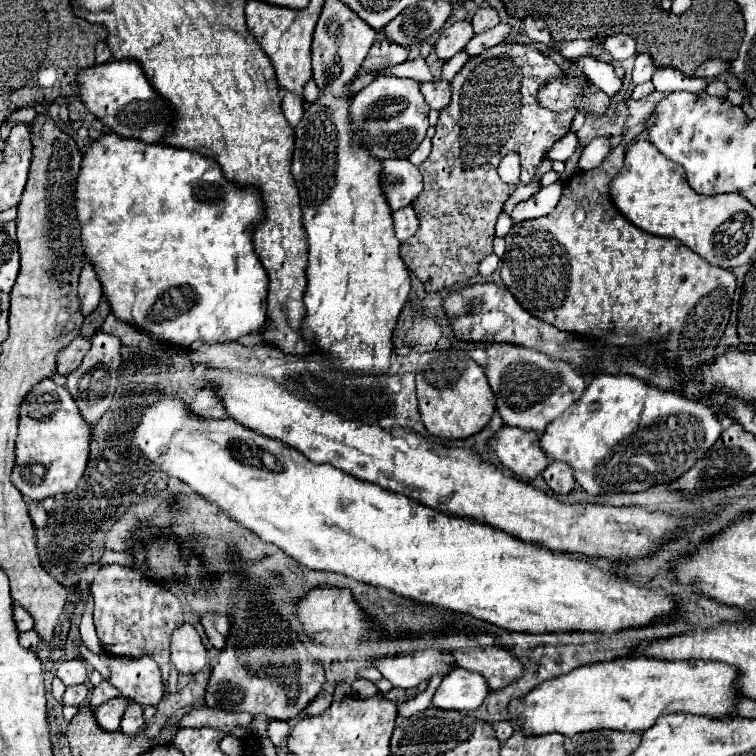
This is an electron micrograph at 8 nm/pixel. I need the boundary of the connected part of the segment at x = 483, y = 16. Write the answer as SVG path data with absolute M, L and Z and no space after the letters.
M479 8L475 12L471 24L473 24L473 30L479 34L479 32L485 32L485 30L497 26L499 24L499 16L497 16L497 12L493 8Z

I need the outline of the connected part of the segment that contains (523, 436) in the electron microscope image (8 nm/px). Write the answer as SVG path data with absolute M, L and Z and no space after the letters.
M503 426L489 444L499 462L521 478L535 478L549 466L547 456L539 452L539 436L535 432Z

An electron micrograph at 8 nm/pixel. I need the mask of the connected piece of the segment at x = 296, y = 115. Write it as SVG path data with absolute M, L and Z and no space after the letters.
M285 92L281 108L283 108L283 114L285 114L287 122L294 129L297 126L297 122L299 122L299 118L301 118L301 114L303 114L303 100L301 100L301 96L293 94L293 92Z

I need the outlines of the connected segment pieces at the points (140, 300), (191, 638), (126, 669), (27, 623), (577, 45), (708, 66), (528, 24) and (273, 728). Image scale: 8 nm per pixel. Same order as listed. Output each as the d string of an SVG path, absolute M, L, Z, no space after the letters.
M105 132L97 140L93 140L81 160L81 172L77 176L77 186L75 186L75 210L77 210L77 220L81 228L81 242L83 242L83 258L93 264L97 278L101 282L101 290L105 300L111 306L111 312L127 324L133 324L135 328L149 332L163 342L169 342L173 346L189 346L191 342L231 342L237 340L243 334L249 332L259 332L265 326L267 320L267 272L261 266L259 258L255 256L253 248L253 228L259 220L263 220L263 202L255 188L239 188L231 182L225 180L221 168L211 160L201 156L195 150L185 150L185 148L173 148L165 144L147 144L141 140L131 140L131 138L119 138L115 132Z
M181 624L171 634L171 662L181 674L197 674L207 664L207 650L191 624Z
M111 658L111 666L113 666L113 670L111 670L109 682L119 690L119 694L123 698L129 698L141 706L157 706L161 702L165 688L163 688L163 680L161 680L161 670L153 658L137 658L137 660Z
M15 606L15 622L17 622L17 628L19 628L21 632L31 630L33 624L35 624L33 618L31 618L31 614L29 614L29 612L23 612L21 606Z
M575 40L573 44L561 46L561 56L563 58L575 58L575 56L585 54L585 48L587 48L587 40Z
M707 60L705 64L699 66L699 70L695 72L694 77L699 78L715 78L715 76L721 76L729 70L731 62L713 62L713 60Z
M527 18L527 20L523 20L523 30L525 30L525 34L531 38L531 40L535 40L535 42L543 42L543 44L547 44L547 46L551 46L553 48L553 44L551 44L551 36L549 36L549 32L547 32L547 26L543 24L543 20L539 20L539 18Z
M273 720L273 722L269 722L269 730L267 732L269 732L271 742L275 746L281 746L287 740L287 736L289 736L289 724L287 722L279 722L279 720Z

